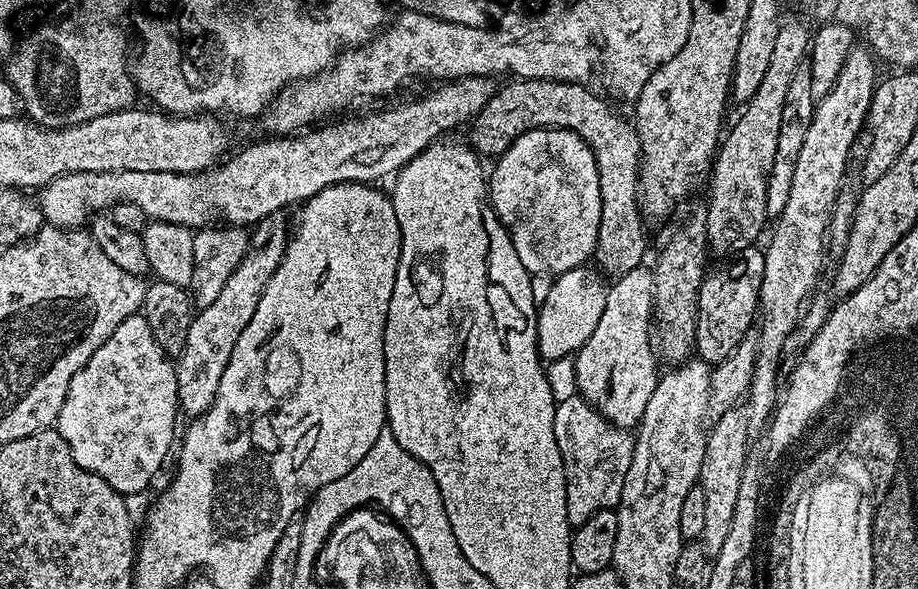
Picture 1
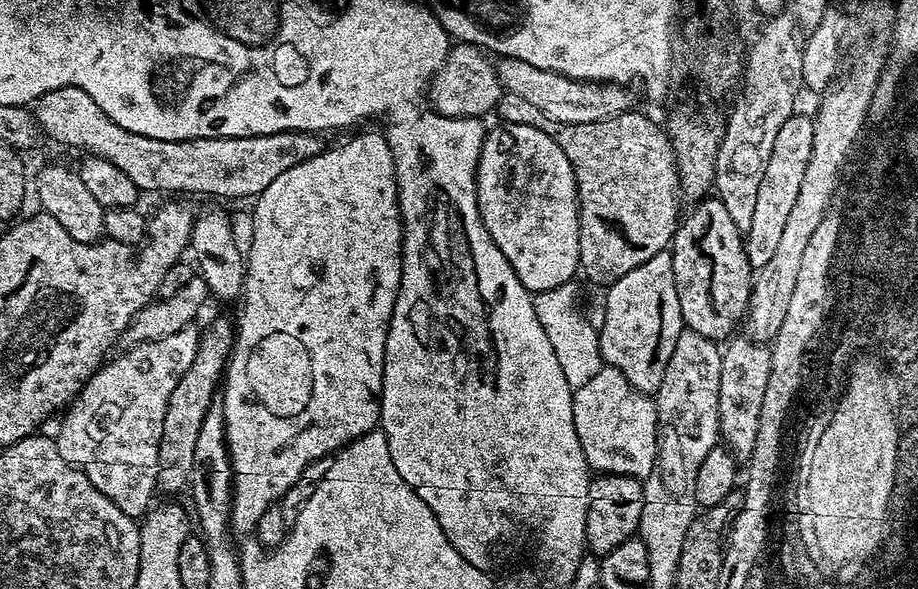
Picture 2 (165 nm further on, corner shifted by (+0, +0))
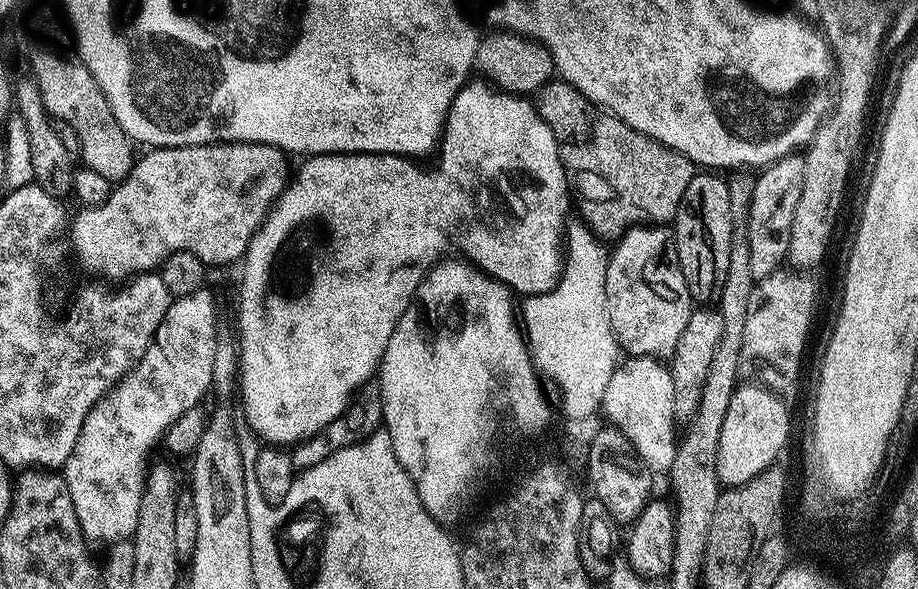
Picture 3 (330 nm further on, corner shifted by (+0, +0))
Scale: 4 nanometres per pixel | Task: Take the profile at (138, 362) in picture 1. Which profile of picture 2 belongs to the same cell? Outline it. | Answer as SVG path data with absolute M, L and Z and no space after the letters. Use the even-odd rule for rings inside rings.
M189 326L169 336L159 336L156 340L143 340L141 344L125 347L121 356L100 364L71 401L72 409L65 414L60 433L55 433L58 454L62 454L66 462L82 469L96 489L106 494L106 498L110 498L110 502L114 502L127 516L143 517L153 503L152 492L157 491L162 418L166 418L166 406L170 402L170 394L174 394L174 386L178 386L178 378L190 370L190 362L194 362L194 354L198 354L200 334L199 327Z

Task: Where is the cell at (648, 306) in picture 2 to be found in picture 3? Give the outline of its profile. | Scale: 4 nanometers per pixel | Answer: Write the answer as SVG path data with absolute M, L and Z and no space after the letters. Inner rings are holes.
M641 226L620 237L608 258L606 306L616 342L629 357L672 357L692 317L694 301L678 262L671 227Z

